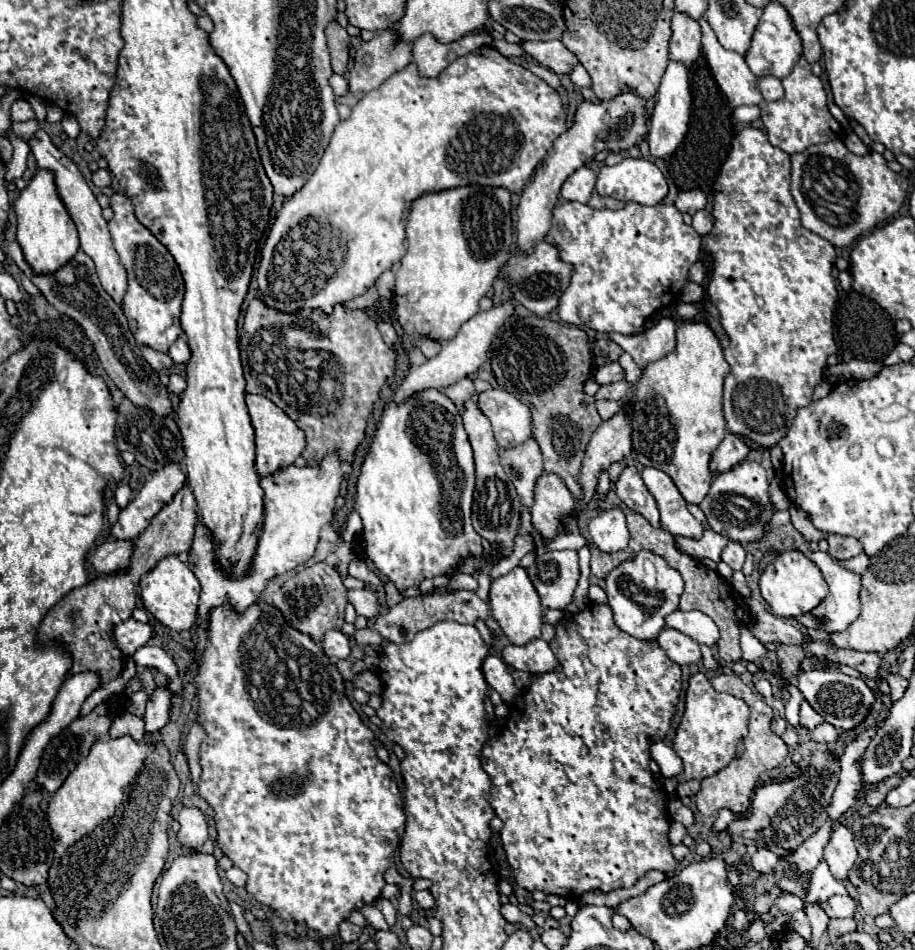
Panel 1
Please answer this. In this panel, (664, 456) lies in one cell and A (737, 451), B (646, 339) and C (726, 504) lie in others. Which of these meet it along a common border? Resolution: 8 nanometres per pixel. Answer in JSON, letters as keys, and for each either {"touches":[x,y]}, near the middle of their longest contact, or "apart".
{"A":{"touches":[712,454]},"B":{"touches":[668,352]},"C":{"touches":[708,490]}}

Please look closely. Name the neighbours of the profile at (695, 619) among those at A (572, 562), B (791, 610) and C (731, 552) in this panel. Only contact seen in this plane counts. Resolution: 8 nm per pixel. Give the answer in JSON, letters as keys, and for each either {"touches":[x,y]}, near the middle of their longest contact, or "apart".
{"A":"apart","B":"apart","C":"apart"}

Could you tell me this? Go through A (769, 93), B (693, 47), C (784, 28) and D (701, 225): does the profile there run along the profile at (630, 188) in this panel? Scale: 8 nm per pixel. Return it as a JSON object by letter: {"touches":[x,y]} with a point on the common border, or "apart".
{"A":"apart","B":"apart","C":"apart","D":"apart"}

